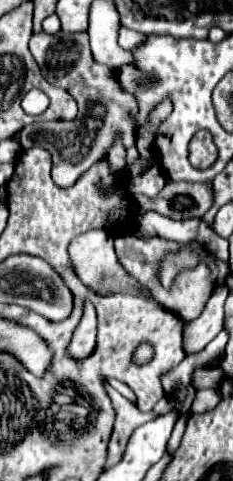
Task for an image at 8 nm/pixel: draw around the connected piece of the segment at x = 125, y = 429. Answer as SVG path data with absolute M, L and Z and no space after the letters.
M104 382L104 386L112 401L112 407L116 411L116 421L114 421L114 431L110 437L108 453L116 453L120 451L120 441L130 437L138 425L154 419L154 413L139 412L133 403L115 391L107 382Z

